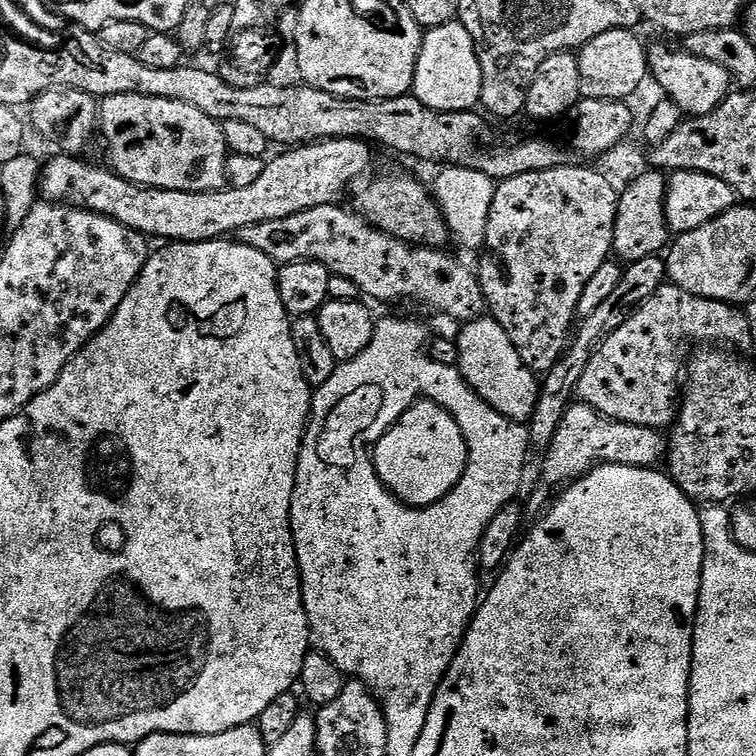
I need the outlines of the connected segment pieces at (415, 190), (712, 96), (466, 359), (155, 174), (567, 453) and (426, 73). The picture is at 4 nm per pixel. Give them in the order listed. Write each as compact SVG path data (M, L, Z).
M380 176L377 180L371 180L369 179L367 181L369 184L357 194L354 208L373 228L404 240L407 244L423 244L425 248L443 249L447 245L444 243L449 243L448 223L444 221L444 215L441 214L440 207L430 195L429 189L427 192L412 176Z
M656 44L653 48L651 45L651 47L647 49L647 53L651 79L656 79L657 86L664 91L661 93L663 93L667 99L674 101L685 117L710 114L728 97L729 92L733 91L734 81L732 76L725 68L718 66L718 62L710 62L706 58L691 56L691 54L683 50L671 52L664 44Z
M488 314L478 317L477 320L461 323L459 328L460 336L455 337L455 342L458 346L458 358L460 359L458 367L464 375L465 382L487 404L494 406L494 410L503 414L507 420L527 421L536 405L536 399L540 393L540 384L537 373L529 370L526 362L522 362L522 358L518 358L518 350L514 350L514 342L510 342L510 338L506 338L506 330L502 330L502 326L498 326L498 322Z
M126 92L103 97L98 104L100 119L98 132L104 135L104 156L107 167L122 178L133 180L143 188L182 190L183 192L217 192L228 184L226 162L229 150L221 121L210 118L186 102L174 102L170 98L143 96Z
M574 402L558 426L552 443L546 449L544 460L544 480L548 484L567 486L586 475L599 464L629 464L639 468L650 468L660 463L666 456L666 440L659 431L642 426L634 426L617 420L607 420L588 404Z
M459 19L427 29L420 41L412 92L426 106L443 112L470 112L480 104L482 66L470 38L470 30Z

